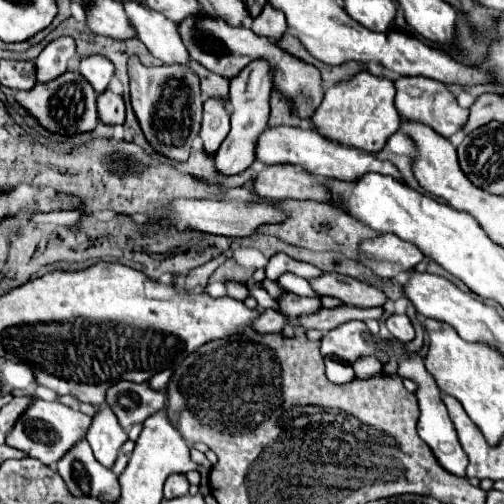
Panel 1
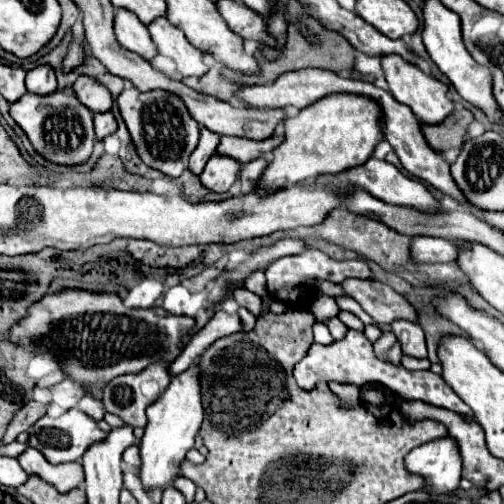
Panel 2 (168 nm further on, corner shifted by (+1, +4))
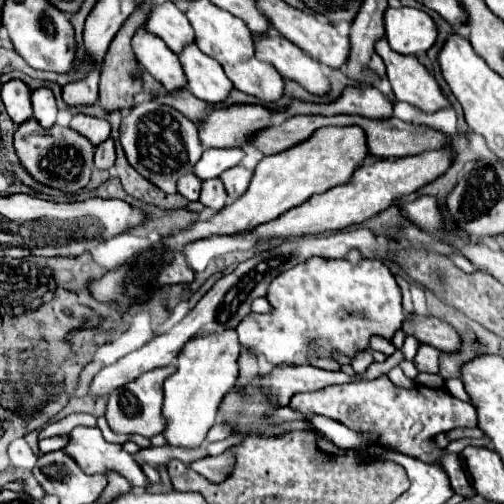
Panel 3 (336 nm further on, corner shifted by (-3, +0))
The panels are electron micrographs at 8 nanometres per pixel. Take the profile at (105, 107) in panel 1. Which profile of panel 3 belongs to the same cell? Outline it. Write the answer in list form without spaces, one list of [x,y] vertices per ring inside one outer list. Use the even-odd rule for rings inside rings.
[[[105,140],[95,148],[95,168],[97,170],[109,170],[115,162],[115,144],[113,140]]]

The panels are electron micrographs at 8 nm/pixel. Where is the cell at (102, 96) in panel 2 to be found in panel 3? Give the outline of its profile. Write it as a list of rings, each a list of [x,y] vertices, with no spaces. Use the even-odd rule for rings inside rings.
[[[85,114],[73,116],[69,128],[77,130],[81,136],[85,136],[93,146],[105,142],[109,138],[109,132],[111,132],[111,126],[107,120],[99,120],[99,118],[85,116]]]

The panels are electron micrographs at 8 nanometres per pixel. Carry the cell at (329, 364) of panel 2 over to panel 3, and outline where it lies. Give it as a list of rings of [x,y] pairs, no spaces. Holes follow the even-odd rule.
[[[379,376],[377,380],[369,382],[349,382],[341,386],[329,386],[317,392],[297,394],[293,396],[289,406],[305,416],[327,416],[331,420],[343,422],[347,428],[355,432],[373,434],[377,436],[377,442],[381,446],[389,446],[425,464],[439,464],[441,468],[445,468],[455,494],[463,498],[471,498],[475,494],[475,488],[471,486],[467,472],[461,464],[461,456],[443,452],[433,442],[439,432],[449,432],[459,426],[477,424],[477,412],[473,412],[473,406],[447,394],[445,390],[433,390],[427,386],[415,386],[407,390],[391,384],[387,376]]]

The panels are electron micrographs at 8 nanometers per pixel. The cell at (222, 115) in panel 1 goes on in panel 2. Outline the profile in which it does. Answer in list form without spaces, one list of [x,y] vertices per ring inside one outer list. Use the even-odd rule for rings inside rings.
[[[201,128],[199,144],[197,144],[197,148],[193,150],[191,160],[189,160],[189,170],[191,170],[191,172],[195,172],[195,174],[201,174],[201,172],[203,172],[203,168],[205,168],[207,160],[215,154],[219,140],[221,140],[221,136],[219,136],[219,134],[209,132],[209,130]]]

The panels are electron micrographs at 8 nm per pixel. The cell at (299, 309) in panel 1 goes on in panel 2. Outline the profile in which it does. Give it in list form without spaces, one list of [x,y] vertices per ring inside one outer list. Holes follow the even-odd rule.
[[[337,316],[327,320],[327,328],[329,328],[329,332],[331,332],[331,336],[333,336],[335,340],[341,340],[341,338],[345,336],[345,332],[347,332],[347,326],[345,326]]]

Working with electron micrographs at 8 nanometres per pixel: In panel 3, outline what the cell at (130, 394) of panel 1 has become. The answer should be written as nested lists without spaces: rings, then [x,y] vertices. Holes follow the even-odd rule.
[[[173,366],[155,368],[153,372],[145,372],[135,382],[129,382],[123,388],[117,388],[109,394],[109,404],[105,418],[109,422],[109,428],[115,434],[141,434],[145,438],[153,438],[165,430],[165,416],[161,416],[163,408],[163,388],[165,376],[173,374]]]

